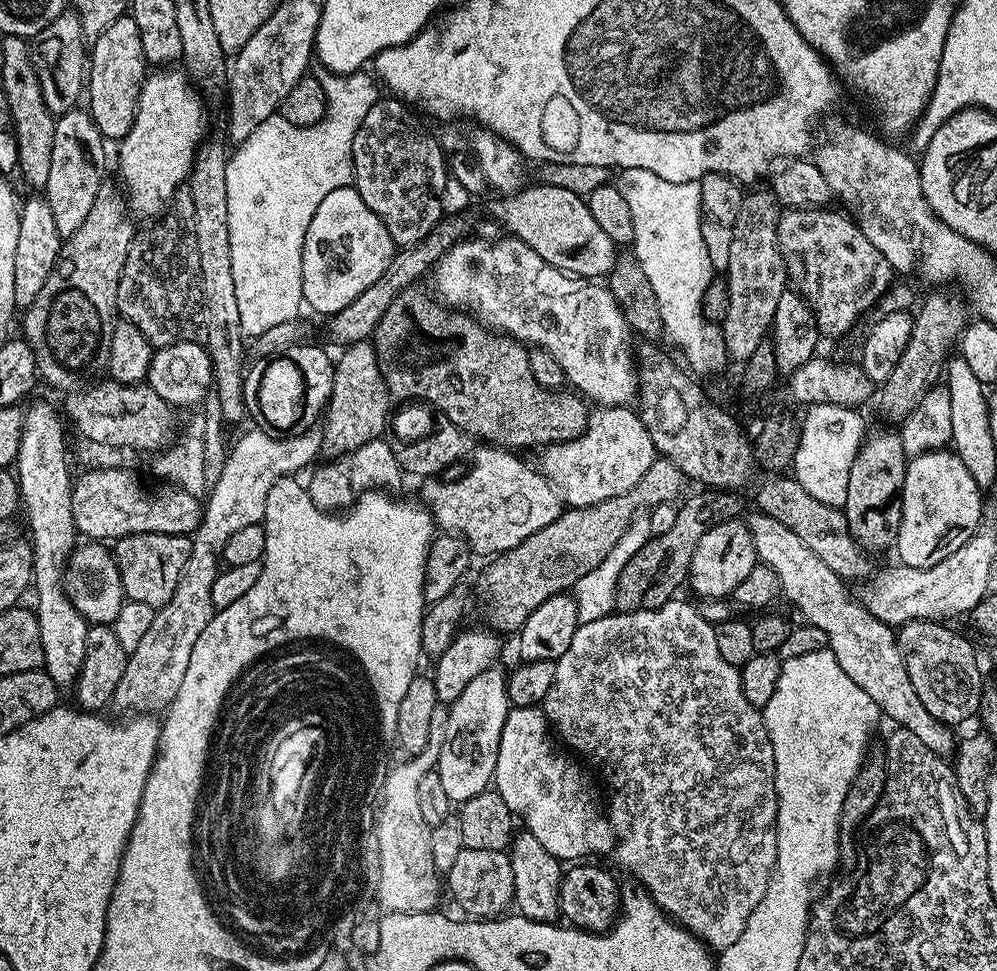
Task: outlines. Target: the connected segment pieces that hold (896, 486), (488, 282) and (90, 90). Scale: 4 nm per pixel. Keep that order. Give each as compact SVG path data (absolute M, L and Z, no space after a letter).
M876 432L860 445L860 452L850 466L850 482L846 486L846 502L842 509L850 534L861 548L872 554L891 549L902 522L902 498L900 491L906 478L909 455L905 452L899 435L892 432Z
M465 238L455 244L432 268L431 291L438 297L439 303L468 313L497 334L511 336L525 346L548 351L564 371L565 381L585 401L606 408L631 405L638 396L638 360L634 348L632 352L634 336L607 287L550 266L550 262L538 258L538 254L534 254L534 250L521 240L503 238L487 244L484 240L472 239Z
M130 14L122 15L91 41L90 55L86 60L86 111L91 114L105 141L119 142L130 130L136 117L136 98L145 75L146 61L138 25Z

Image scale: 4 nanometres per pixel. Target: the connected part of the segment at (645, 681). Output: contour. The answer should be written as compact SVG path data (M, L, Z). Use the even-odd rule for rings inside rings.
M680 598L670 599L654 610L616 612L598 618L597 621L580 624L574 630L574 638L570 641L566 654L562 654L562 658L556 661L554 686L550 686L550 694L544 699L542 707L555 735L577 757L583 758L589 765L592 763L600 771L600 776L608 787L609 801L607 800L606 811L608 821L616 832L614 857L616 856L617 862L636 879L633 881L651 896L652 901L668 915L668 919L681 924L709 949L723 950L726 946L734 946L734 942L738 942L742 930L746 930L746 922L754 906L758 906L758 902L762 902L762 894L766 894L766 886L772 877L778 854L778 798L774 750L761 709L746 702L746 694L742 694L740 669L730 666L730 662L726 662L722 654L718 654L715 633L713 621L706 619L699 607L691 608L690 605L683 604Z

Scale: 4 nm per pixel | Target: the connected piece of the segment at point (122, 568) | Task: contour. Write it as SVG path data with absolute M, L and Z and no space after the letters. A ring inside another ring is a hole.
M151 532L123 536L121 540L115 541L116 565L127 599L134 603L146 603L157 610L166 606L166 602L174 598L174 590L178 590L178 578L182 578L182 570L186 570L186 558L190 558L191 549L191 539L178 534Z

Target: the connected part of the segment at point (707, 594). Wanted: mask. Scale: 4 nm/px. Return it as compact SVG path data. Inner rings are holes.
M740 518L726 520L702 534L698 550L694 550L694 562L690 562L686 584L701 596L701 601L724 600L731 597L734 586L744 581L757 562L754 538L747 523Z

